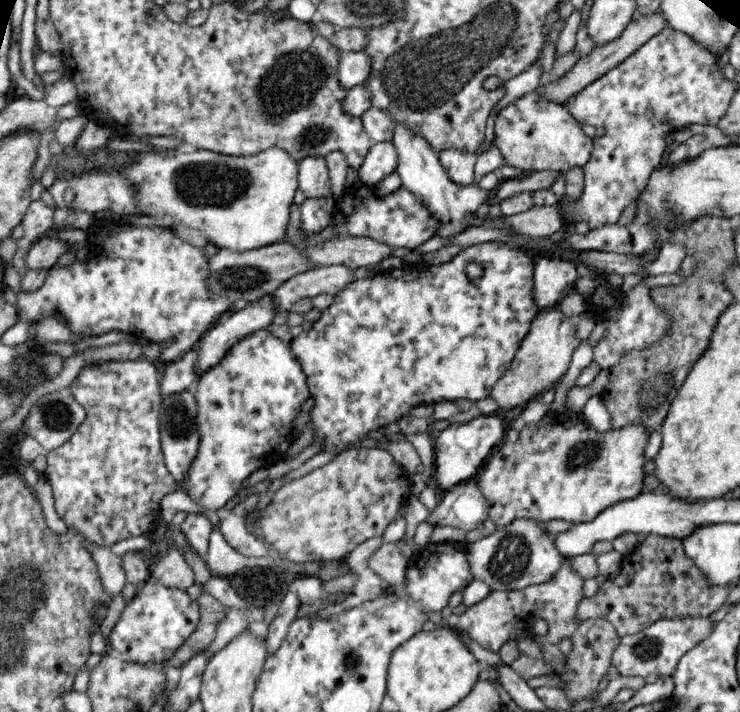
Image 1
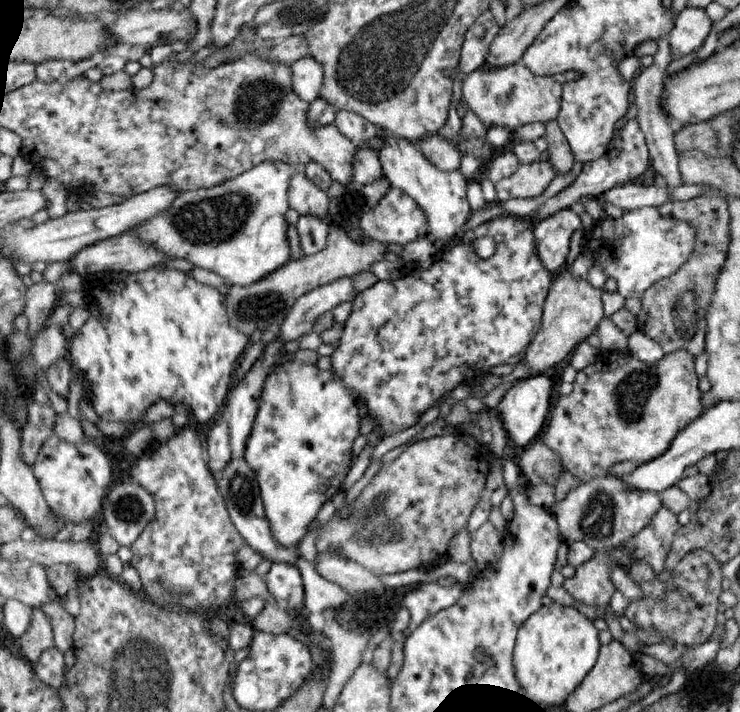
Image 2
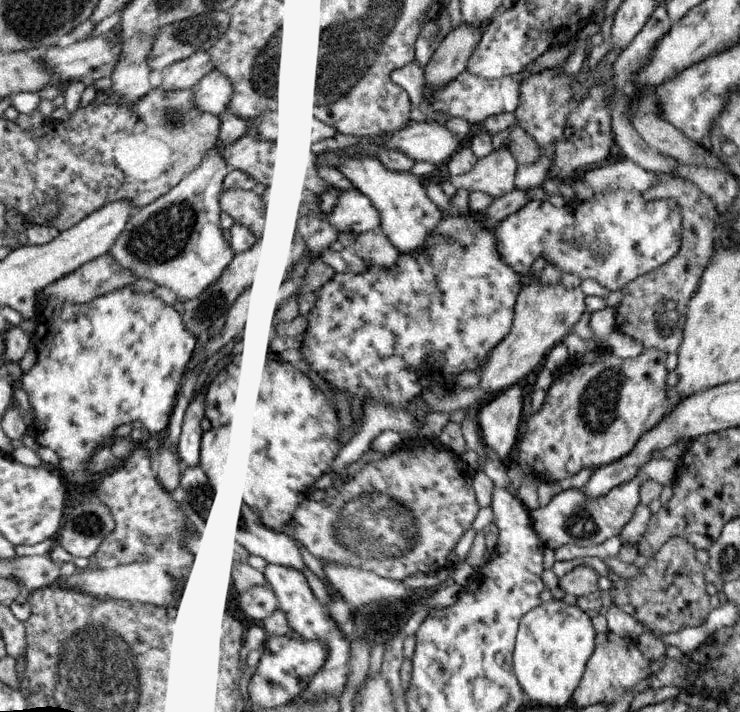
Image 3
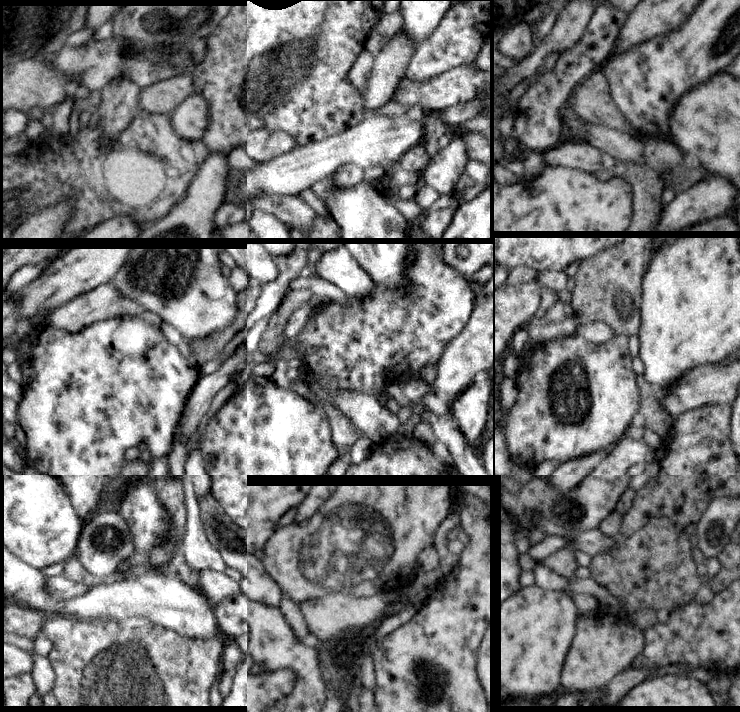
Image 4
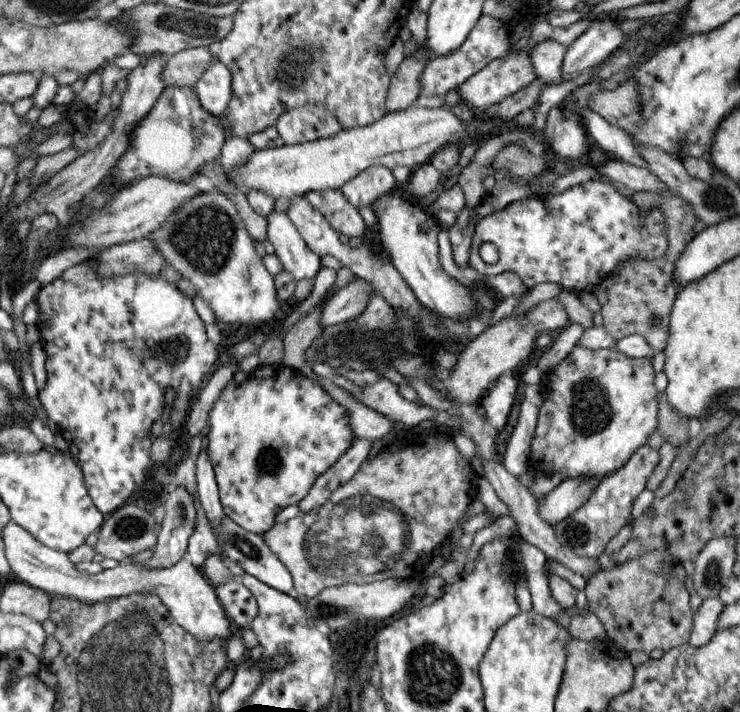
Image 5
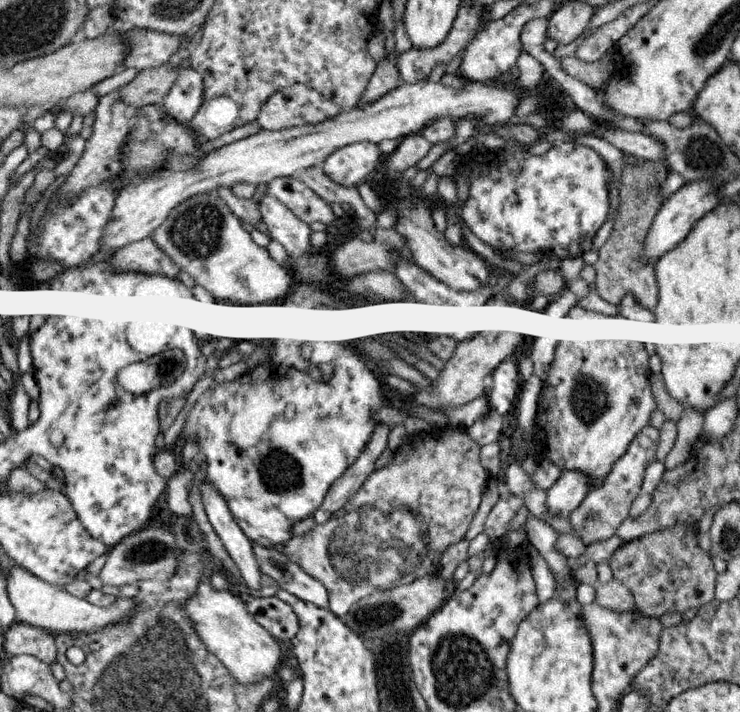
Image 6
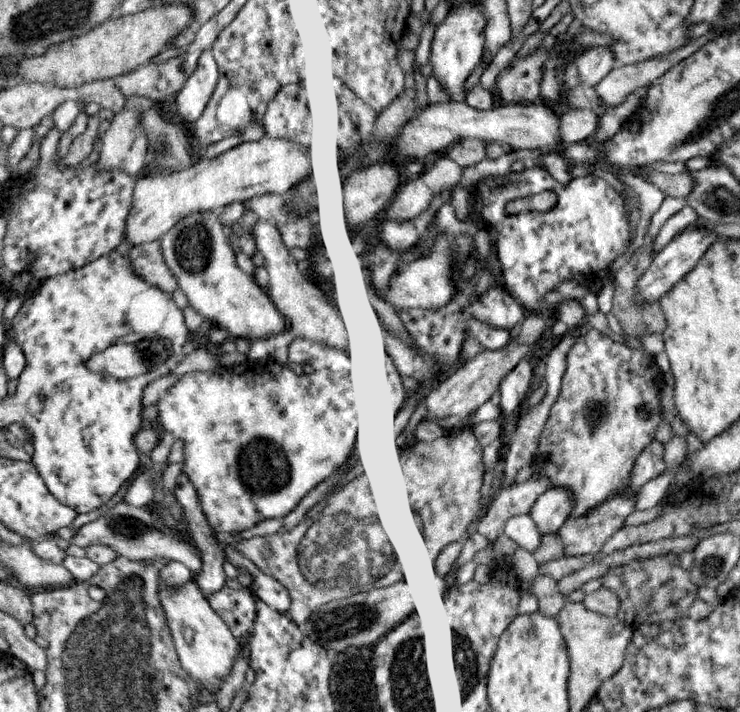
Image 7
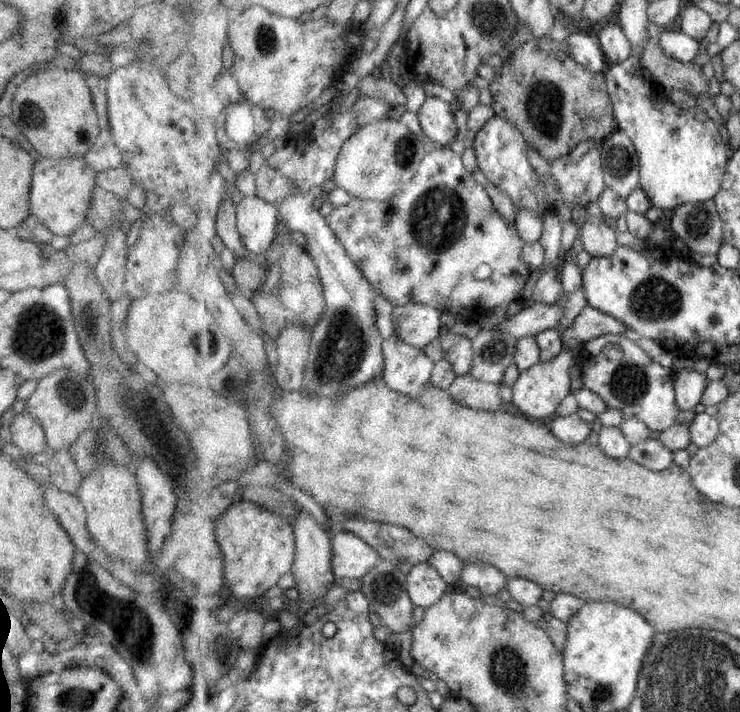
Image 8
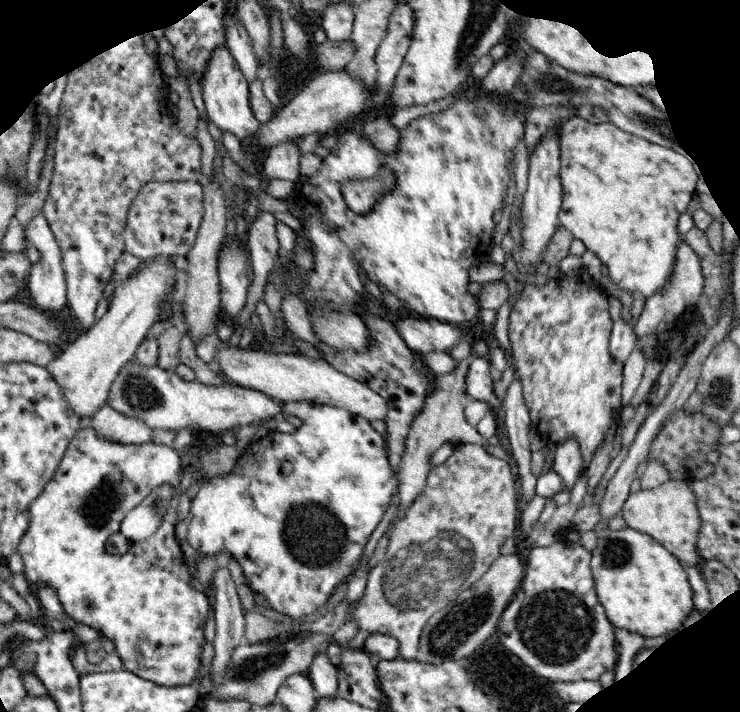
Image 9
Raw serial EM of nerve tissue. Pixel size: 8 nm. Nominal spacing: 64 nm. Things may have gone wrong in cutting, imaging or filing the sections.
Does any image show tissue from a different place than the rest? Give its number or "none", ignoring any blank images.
8

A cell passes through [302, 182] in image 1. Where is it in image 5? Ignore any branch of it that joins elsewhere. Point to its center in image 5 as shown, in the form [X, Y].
[289, 250]

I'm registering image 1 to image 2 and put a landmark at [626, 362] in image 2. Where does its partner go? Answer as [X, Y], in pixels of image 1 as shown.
[576, 427]

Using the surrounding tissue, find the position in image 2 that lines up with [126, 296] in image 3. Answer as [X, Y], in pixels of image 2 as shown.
[174, 270]

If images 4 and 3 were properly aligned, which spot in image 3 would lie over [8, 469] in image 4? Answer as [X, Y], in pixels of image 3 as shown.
[9, 441]

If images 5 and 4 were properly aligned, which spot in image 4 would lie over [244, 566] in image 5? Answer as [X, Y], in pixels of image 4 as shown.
[240, 570]

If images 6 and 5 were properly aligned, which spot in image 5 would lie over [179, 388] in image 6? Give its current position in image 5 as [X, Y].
[184, 371]

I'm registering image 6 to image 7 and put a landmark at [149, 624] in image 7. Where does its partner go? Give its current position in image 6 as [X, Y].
[191, 651]

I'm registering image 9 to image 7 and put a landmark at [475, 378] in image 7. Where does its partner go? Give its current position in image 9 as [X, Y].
[443, 398]

